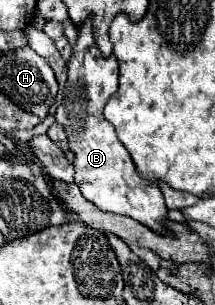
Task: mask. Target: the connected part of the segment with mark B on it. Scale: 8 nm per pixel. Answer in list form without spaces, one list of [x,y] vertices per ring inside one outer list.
[[[86,19],[78,27],[72,57],[68,61],[68,83],[64,87],[64,103],[56,111],[56,121],[64,125],[68,133],[70,149],[76,153],[74,159],[74,183],[80,187],[86,199],[90,199],[102,211],[128,215],[150,229],[164,233],[166,205],[158,185],[148,183],[132,163],[128,149],[118,139],[114,127],[104,119],[104,103],[116,93],[118,87],[118,63],[116,57],[104,57],[94,43],[92,21]]]

